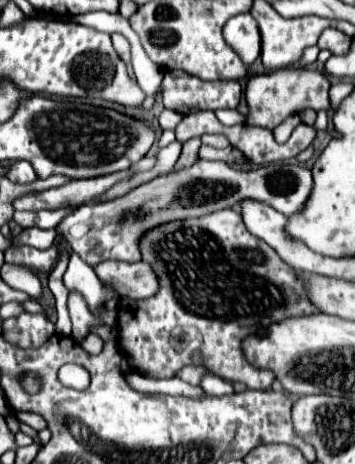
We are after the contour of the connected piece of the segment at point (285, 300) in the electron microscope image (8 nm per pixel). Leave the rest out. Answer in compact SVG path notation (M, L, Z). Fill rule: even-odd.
M221 209L203 217L157 225L143 233L139 247L141 259L153 267L159 279L159 291L147 299L119 299L117 341L121 351L133 361L133 367L151 379L171 379L179 369L191 365L193 353L199 351L203 365L209 371L243 383L249 389L269 389L275 381L273 373L249 365L241 355L241 341L249 333L257 333L269 327L269 323L277 323L285 317L317 313L317 309L309 305L295 269L285 265L273 247L251 235L243 225L241 215L233 209Z

